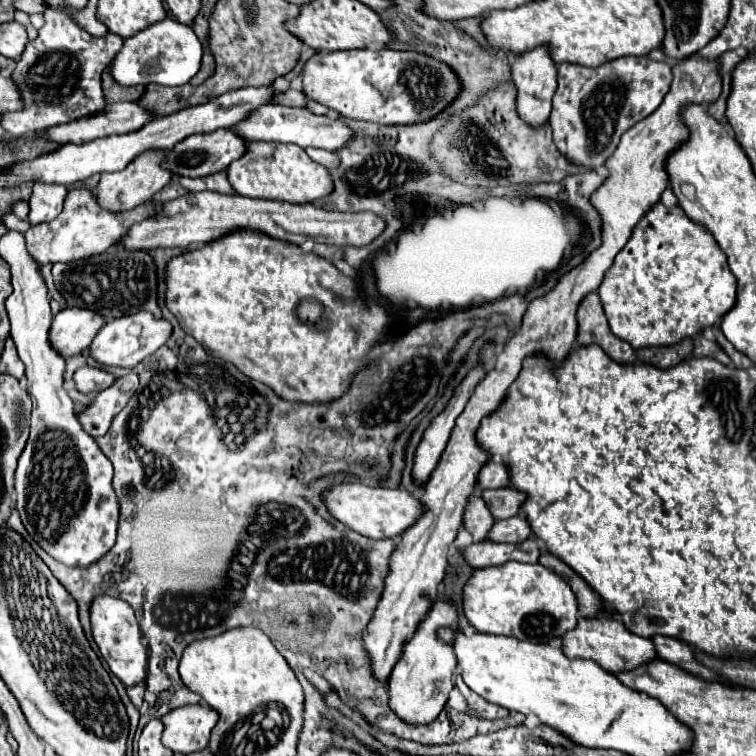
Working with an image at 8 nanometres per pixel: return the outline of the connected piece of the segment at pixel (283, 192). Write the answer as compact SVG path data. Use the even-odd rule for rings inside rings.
M248 141L242 159L236 159L226 169L228 181L236 193L258 199L278 199L290 203L312 203L332 191L332 179L326 167L312 161L302 147L292 143Z

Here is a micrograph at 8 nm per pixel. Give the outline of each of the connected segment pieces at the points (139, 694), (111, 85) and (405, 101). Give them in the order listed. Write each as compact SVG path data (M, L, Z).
M144 683L134 685L134 687L130 687L130 689L128 689L128 697L130 697L130 701L134 703L134 707L136 707L136 709L140 709L140 707L142 707L142 701L144 701L144 689L146 689L146 685L144 685Z
M110 65L106 67L104 75L102 75L102 89L104 89L104 95L106 95L106 101L108 103L118 103L118 101L134 101L138 99L138 95L142 95L144 91L144 85L138 85L138 87L122 87L118 85L112 75L110 75Z
M352 49L312 55L302 69L302 91L344 117L402 125L430 119L456 95L458 79L450 69L426 55L392 49Z

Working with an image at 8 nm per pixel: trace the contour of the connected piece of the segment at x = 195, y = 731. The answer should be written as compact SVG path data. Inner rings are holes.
M184 705L160 717L164 723L162 745L174 753L194 753L208 745L210 731L218 721L218 713L208 705Z

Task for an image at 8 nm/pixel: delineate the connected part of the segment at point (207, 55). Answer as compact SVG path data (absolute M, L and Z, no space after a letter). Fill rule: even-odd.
M204 45L204 59L202 59L202 67L200 67L200 71L194 75L194 79L192 79L190 83L192 83L192 85L200 85L200 83L206 81L208 77L212 77L214 71L216 71L214 57L212 57L212 53L208 51L208 47Z

